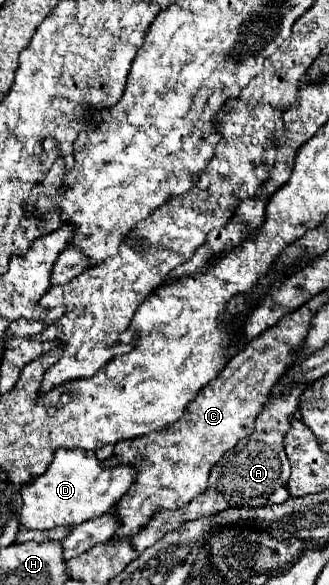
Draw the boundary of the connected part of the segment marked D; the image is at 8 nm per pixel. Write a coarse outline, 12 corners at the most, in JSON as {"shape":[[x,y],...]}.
{"shape":[[59,448],[21,488],[29,530],[81,524],[137,478],[93,452]]}

